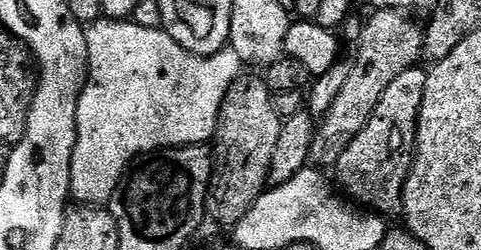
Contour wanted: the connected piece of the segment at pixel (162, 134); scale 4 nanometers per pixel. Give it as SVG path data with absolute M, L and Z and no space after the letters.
M109 16L99 17L93 23L88 45L88 81L82 99L78 101L78 143L74 149L72 194L82 204L106 204L117 192L118 185L121 182L123 185L132 163L139 156L171 146L206 144L213 134L215 137L219 133L226 93L243 73L244 63L233 48L222 48L201 58L185 50L168 31L157 30L154 24Z

